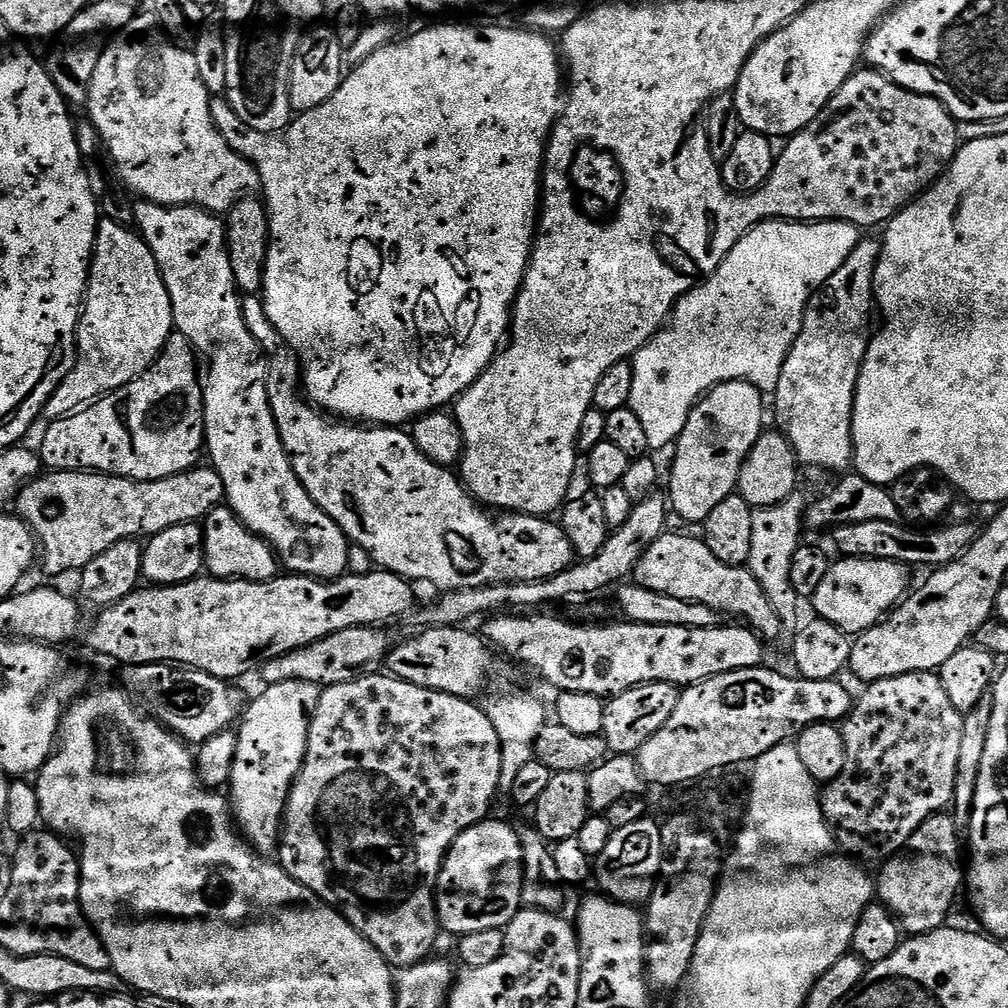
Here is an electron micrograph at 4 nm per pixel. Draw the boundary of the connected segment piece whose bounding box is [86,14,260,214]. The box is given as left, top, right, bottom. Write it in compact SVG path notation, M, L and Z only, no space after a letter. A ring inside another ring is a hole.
M138 14L122 29L118 35L104 48L101 57L98 58L97 68L94 70L94 78L90 82L88 91L87 119L102 134L104 145L108 148L108 154L112 158L116 171L122 181L123 187L133 197L150 204L161 204L167 208L205 208L208 212L226 214L242 197L255 193L260 188L260 175L256 173L256 167L249 160L232 151L232 147L222 138L222 134L216 129L212 121L213 101L208 95L206 86L202 86L202 78L198 78L198 62L195 55L187 47L177 46L162 31L155 15Z

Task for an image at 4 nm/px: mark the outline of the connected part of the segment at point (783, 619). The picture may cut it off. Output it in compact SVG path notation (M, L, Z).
M797 490L790 493L782 503L773 507L757 508L752 511L753 533L750 534L750 558L747 569L754 574L755 580L762 586L767 600L771 603L779 618L779 637L785 641L793 641L801 626L796 614L796 604L799 598L792 586L790 576L794 554L801 545L800 532L804 530L804 514L807 512L808 498Z

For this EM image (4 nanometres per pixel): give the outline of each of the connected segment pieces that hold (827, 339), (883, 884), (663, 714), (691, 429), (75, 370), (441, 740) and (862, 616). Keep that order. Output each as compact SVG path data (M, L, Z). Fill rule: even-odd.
M862 238L854 250L850 250L850 258L826 278L826 282L812 293L810 302L804 311L802 330L794 342L788 355L786 366L782 370L782 378L774 393L776 399L776 420L779 431L783 432L801 465L809 464L812 468L825 468L828 472L840 474L844 468L853 463L852 459L852 411L856 401L856 387L860 377L860 368L868 353L870 332L868 327L874 324L874 274L876 263L880 257L881 241Z
M937 814L926 822L922 822L920 829L908 839L907 850L893 856L891 860L885 860L879 869L880 880L878 876L874 884L875 895L879 903L883 904L899 920L901 929L909 937L924 936L949 923L948 915L952 912L952 903L955 902L960 888L962 892L960 844L962 848L962 836L957 829L955 819L948 814Z
M646 682L611 697L604 705L602 730L609 753L613 756L630 756L639 753L640 747L650 739L674 714L681 689L670 682Z
M745 380L719 384L717 388L697 400L682 434L674 445L676 457L672 460L672 473L669 476L667 473L666 476L666 484L668 480L666 500L675 515L677 512L682 519L699 525L708 517L710 510L718 506L718 502L722 502L737 491L744 460L750 454L754 442L758 442L758 438L766 430L764 400L766 400L765 393L759 392L753 384Z
M107 218L101 219L96 226L96 249L92 251L92 259L88 270L88 286L84 294L84 303L80 314L80 325L76 328L76 338L74 341L74 356L76 352L76 365L71 365L70 370L65 371L64 380L58 386L58 390L54 390L54 394L46 402L43 415L49 421L60 420L64 416L71 416L74 412L88 407L89 404L97 401L102 396L108 396L114 390L118 390L122 386L126 386L130 382L134 382L134 378L138 378L159 356L160 351L164 348L164 343L168 341L169 336L173 335L174 325L172 323L172 303L170 302L170 294L166 290L166 282L160 273L158 262L154 258L154 254L150 250L150 246L144 241L143 236L137 234L129 225L119 224Z
M391 674L363 676L354 682L342 682L321 691L316 712L310 722L306 742L306 758L288 795L284 823L278 841L278 863L303 888L309 888L329 908L336 909L380 951L393 969L403 970L421 964L433 955L436 935L441 935L440 919L436 913L436 883L444 865L446 854L455 840L470 826L489 819L496 792L501 791L502 746L494 722L487 711L471 699L439 692L433 688L414 686Z
M862 558L837 559L826 570L826 576L819 583L811 597L817 617L845 632L853 638L880 623L909 591L909 565L893 560L863 560Z

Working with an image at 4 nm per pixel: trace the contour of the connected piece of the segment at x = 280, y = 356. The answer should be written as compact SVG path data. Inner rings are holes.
M248 294L241 299L240 305L242 306L242 318L246 322L246 330L250 330L254 342L258 342L258 346L268 358L270 410L274 414L274 422L278 426L278 434L282 438L282 446L290 458L290 466L294 470L294 474L298 474L298 482L302 482L306 494L310 494L310 498L314 498L314 502L318 502L320 509L344 531L345 536L348 537L352 544L357 544L367 550L373 565L377 569L398 574L409 582L421 580L424 584L433 584L434 587L440 588L439 591L441 593L446 593L470 590L471 588L485 588L491 584L538 582L539 580L550 578L554 574L562 574L562 570L566 570L574 563L574 553L570 546L570 538L566 538L566 534L561 530L559 523L555 519L542 516L528 516L525 512L514 512L497 515L500 517L495 520L492 517L495 515L485 505L481 504L480 501L475 500L471 492L465 488L464 481L460 479L459 475L455 471L443 468L441 464L430 462L430 458L426 458L426 454L422 454L422 450L418 450L418 446L412 441L411 435L407 431L401 430L396 426L361 426L356 422L341 420L309 402L302 391L300 359L288 349L288 344L280 337L278 330L274 330L274 326L266 318L263 299L259 295Z

